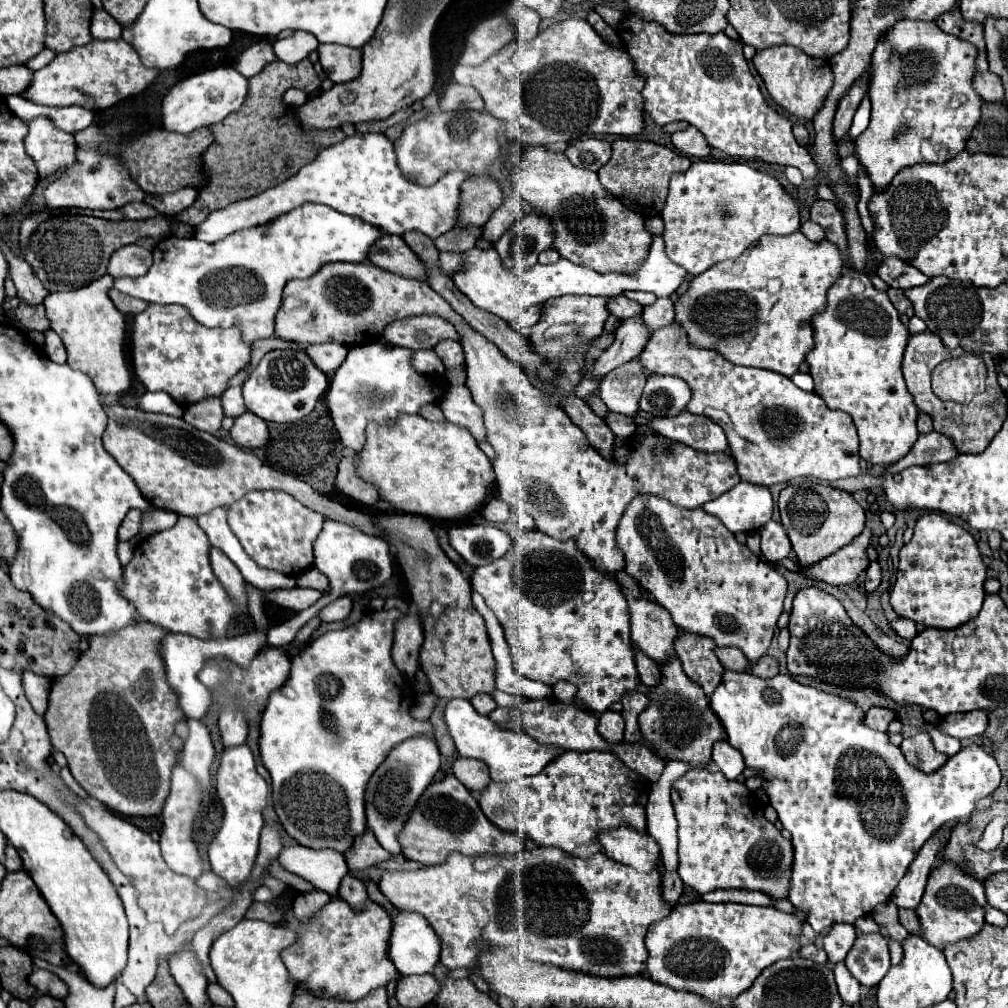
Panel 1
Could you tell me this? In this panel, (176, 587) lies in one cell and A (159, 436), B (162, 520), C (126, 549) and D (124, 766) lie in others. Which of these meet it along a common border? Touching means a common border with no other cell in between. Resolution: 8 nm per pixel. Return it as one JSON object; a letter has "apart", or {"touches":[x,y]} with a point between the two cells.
{"A":{"touches":[187,515]},"B":{"touches":[160,531]},"C":{"touches":[131,556]},"D":{"touches":[155,623]}}

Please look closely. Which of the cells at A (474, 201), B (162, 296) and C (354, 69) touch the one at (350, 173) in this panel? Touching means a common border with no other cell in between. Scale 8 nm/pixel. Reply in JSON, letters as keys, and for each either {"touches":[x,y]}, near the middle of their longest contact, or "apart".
{"A":{"touches":[459,201]},"B":{"touches":[290,211]},"C":"apart"}

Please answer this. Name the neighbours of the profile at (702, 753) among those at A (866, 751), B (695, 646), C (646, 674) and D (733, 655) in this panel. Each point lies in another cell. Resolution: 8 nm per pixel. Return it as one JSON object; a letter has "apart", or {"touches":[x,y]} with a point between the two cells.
{"A":{"touches":[717,718]},"B":{"touches":[690,679]},"C":{"touches":[660,679]},"D":"apart"}

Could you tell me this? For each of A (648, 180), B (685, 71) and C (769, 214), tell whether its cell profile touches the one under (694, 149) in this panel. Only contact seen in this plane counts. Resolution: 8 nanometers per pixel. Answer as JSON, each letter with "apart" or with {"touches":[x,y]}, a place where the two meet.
{"A":{"touches":[683,153]},"B":{"touches":[703,136]},"C":{"touches":[701,157]}}

